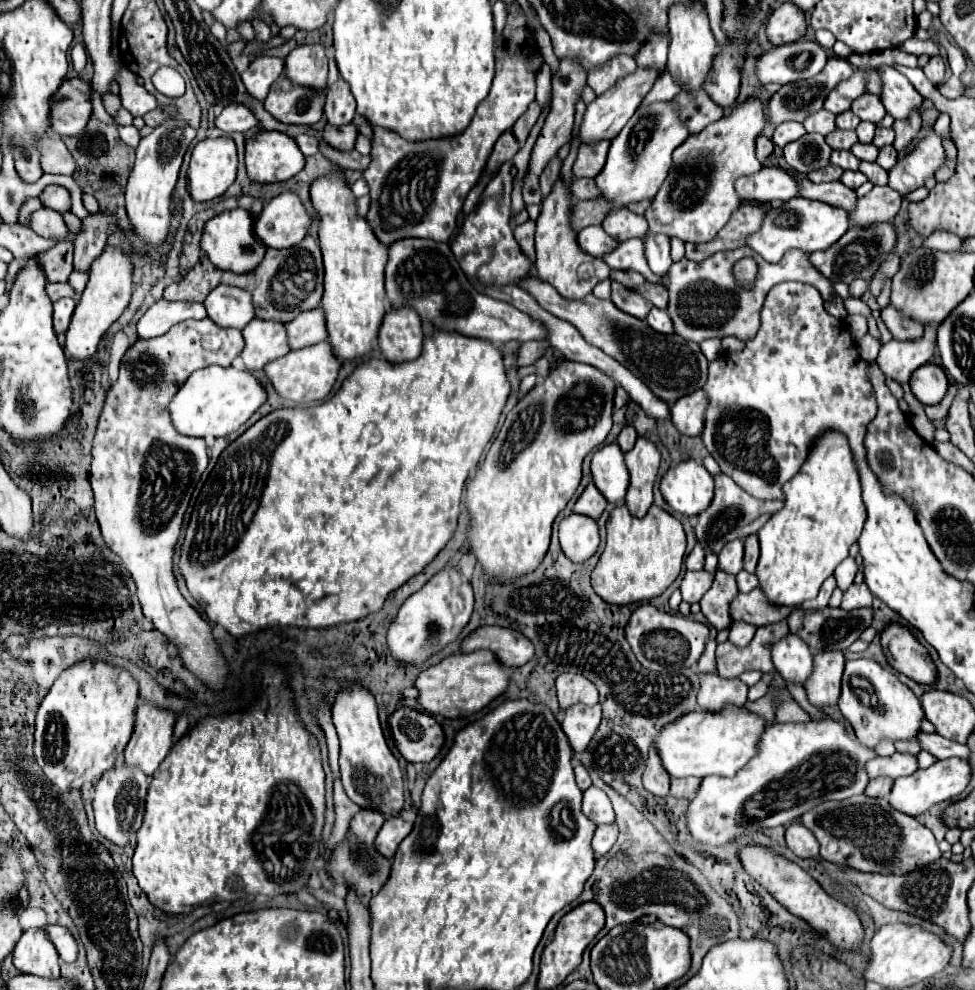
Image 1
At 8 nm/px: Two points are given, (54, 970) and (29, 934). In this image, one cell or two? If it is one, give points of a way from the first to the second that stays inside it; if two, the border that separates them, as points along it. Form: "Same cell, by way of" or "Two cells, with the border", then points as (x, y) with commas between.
Same cell, by way of (55, 969), (36, 944)

